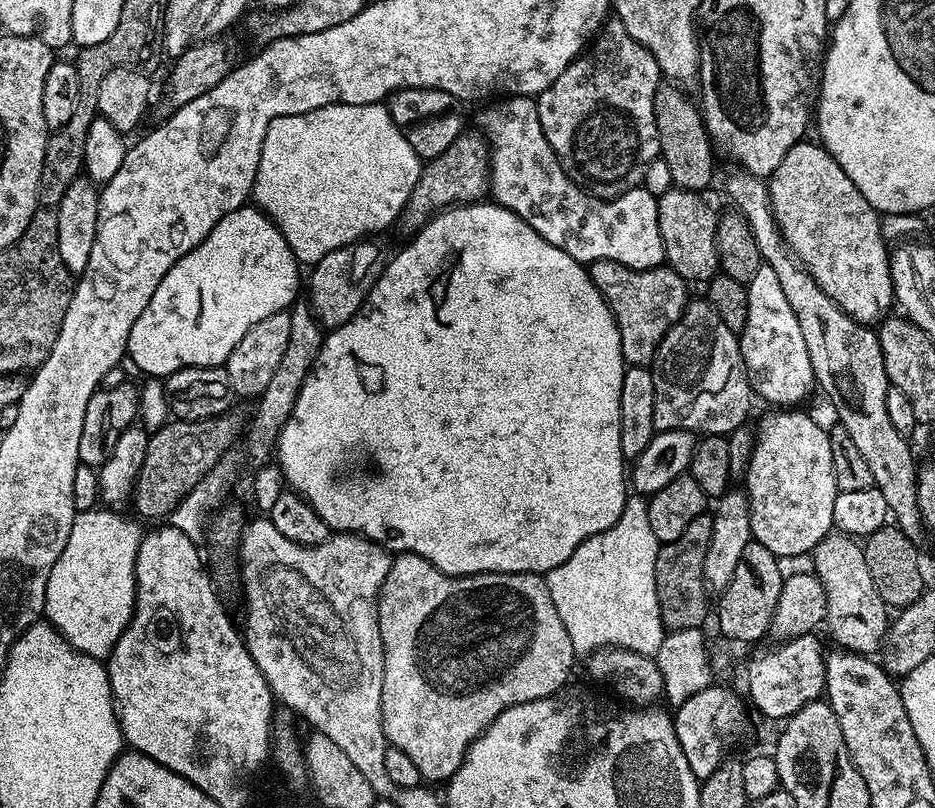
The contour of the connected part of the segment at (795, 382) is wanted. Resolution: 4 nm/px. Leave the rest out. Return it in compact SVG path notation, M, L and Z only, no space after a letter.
M761 263L752 279L747 281L748 289L748 313L746 314L746 326L738 333L740 341L740 353L744 359L744 369L748 371L748 380L752 384L753 393L760 396L772 406L800 406L804 399L811 394L812 388L817 387L814 372L810 366L810 360L806 354L806 344L802 342L802 334L796 329L794 312L790 310L790 304L786 302L786 294L782 294L782 282L778 282L778 274L768 264Z

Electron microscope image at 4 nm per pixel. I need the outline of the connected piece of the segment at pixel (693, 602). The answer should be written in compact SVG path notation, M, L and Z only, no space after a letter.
M693 531L674 544L663 545L656 563L658 606L665 629L673 632L699 629L708 612L708 596L704 582L704 563L708 550L709 533Z

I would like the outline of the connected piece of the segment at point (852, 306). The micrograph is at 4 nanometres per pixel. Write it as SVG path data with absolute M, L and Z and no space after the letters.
M808 143L795 144L766 180L768 201L780 236L800 267L848 317L861 326L879 325L894 308L890 248L884 245L881 217L862 198L856 183L833 163L832 156L819 143Z

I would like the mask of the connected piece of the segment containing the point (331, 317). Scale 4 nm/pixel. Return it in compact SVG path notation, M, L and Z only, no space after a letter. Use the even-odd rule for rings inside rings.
M365 238L337 252L328 252L319 257L320 278L316 282L316 308L318 320L325 329L337 330L347 324L363 309L368 293L382 268L380 248ZM320 311L320 316L319 312ZM328 327L328 328L327 328Z

